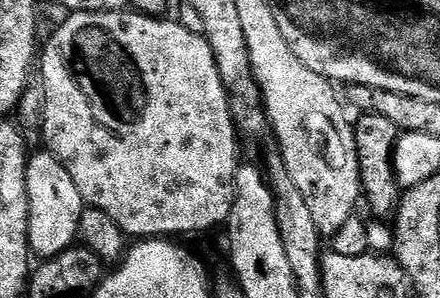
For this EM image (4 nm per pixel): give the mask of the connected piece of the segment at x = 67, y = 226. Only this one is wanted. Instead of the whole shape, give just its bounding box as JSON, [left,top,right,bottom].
[27,149,85,260]

